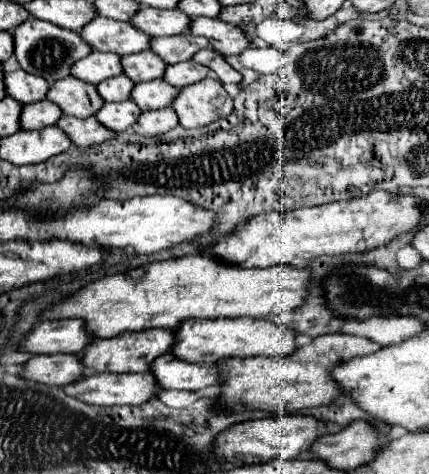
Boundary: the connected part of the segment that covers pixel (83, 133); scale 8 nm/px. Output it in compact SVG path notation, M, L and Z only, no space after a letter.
M60 117L58 119L58 129L62 129L70 141L76 147L92 147L92 145L100 145L106 139L112 139L114 133L104 131L104 127L100 127L100 123L96 123L94 117L88 119L76 119L76 117Z

